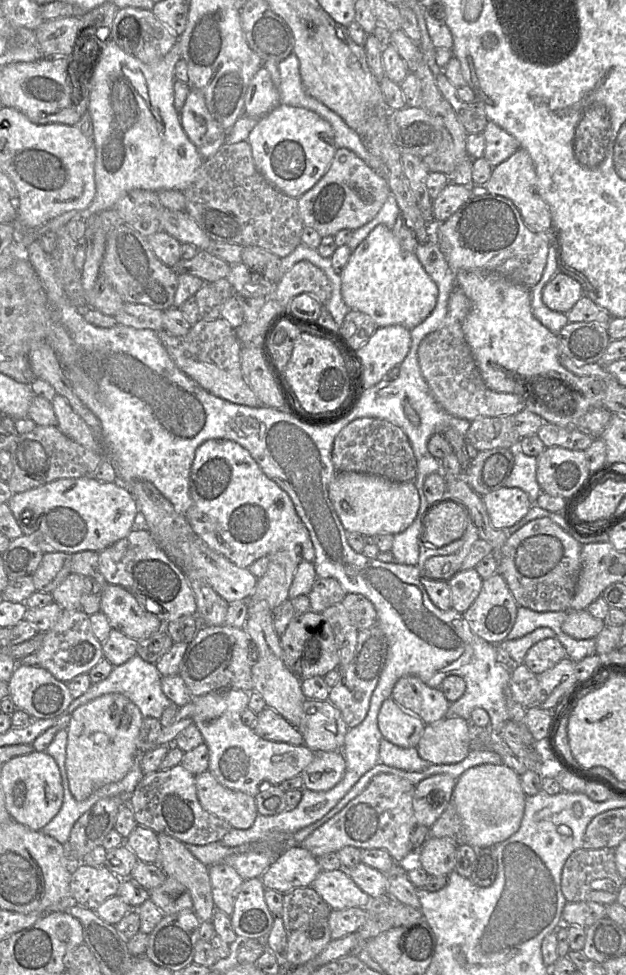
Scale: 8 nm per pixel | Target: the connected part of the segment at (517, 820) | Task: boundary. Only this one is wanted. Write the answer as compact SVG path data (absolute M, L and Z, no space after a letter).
M485 764L468 769L457 779L452 793L465 840L475 849L492 848L515 834L522 822L525 800L520 776L503 764Z

